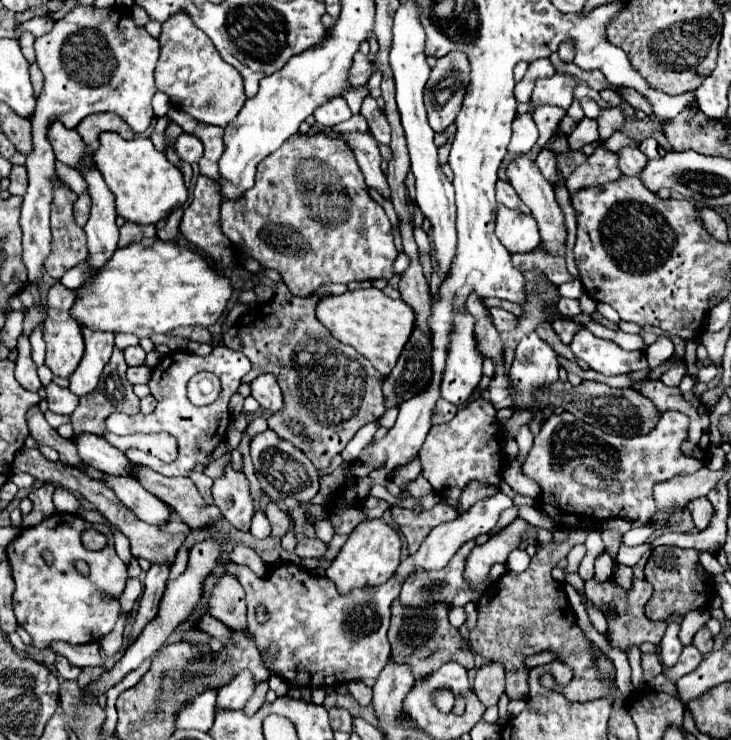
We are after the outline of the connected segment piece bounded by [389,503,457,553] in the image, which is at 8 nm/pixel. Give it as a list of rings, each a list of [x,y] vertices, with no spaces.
[[[437,503],[431,511],[427,513],[415,513],[411,509],[403,509],[399,505],[391,505],[389,507],[391,517],[395,521],[395,525],[399,527],[405,543],[407,543],[407,551],[415,553],[419,549],[419,543],[427,537],[427,533],[445,521],[451,521],[457,517],[457,511],[447,507],[445,503]]]

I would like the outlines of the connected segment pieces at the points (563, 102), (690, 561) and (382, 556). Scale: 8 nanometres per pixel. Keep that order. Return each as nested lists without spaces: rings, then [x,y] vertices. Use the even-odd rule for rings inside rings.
[[[555,73],[551,79],[541,79],[535,83],[531,99],[535,105],[553,105],[553,107],[569,109],[577,85],[579,81],[575,77],[565,73]]]
[[[667,545],[653,547],[651,557],[645,565],[645,579],[653,585],[653,595],[645,607],[645,615],[651,621],[665,621],[671,615],[683,617],[691,609],[707,607],[709,599],[713,597],[713,591],[709,585],[701,583],[701,579],[695,575],[697,561],[699,561],[699,551],[695,549],[679,549]]]
[[[369,519],[353,529],[347,543],[339,549],[337,557],[331,561],[327,569],[327,579],[335,583],[341,595],[351,593],[353,589],[377,587],[383,585],[395,573],[399,565],[399,555],[401,555],[401,539],[395,533],[395,529],[387,525],[383,519]]]

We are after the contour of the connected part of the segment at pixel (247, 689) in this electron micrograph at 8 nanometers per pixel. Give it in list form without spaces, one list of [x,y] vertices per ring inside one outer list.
[[[239,669],[233,679],[219,689],[217,693],[217,707],[225,709],[245,709],[249,699],[255,693],[255,679],[249,669]]]

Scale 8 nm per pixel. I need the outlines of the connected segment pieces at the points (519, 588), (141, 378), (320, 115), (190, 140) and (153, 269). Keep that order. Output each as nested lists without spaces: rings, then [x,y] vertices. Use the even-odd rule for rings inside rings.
[[[589,529],[569,531],[567,541],[543,545],[531,559],[531,565],[523,573],[507,571],[499,581],[493,581],[483,597],[477,601],[479,619],[469,637],[469,647],[475,655],[483,657],[487,663],[501,663],[507,673],[507,697],[527,699],[529,695],[529,667],[525,659],[543,651],[553,651],[559,655],[557,661],[573,669],[573,679],[569,687],[571,701],[593,701],[605,695],[605,687],[599,679],[599,671],[593,663],[587,641],[577,625],[575,611],[571,609],[565,589],[551,577],[551,569],[569,553],[577,543],[583,543]]]
[[[141,365],[141,367],[129,367],[127,369],[127,379],[131,385],[137,385],[137,383],[149,383],[149,377],[151,377],[151,371],[147,365]]]
[[[335,97],[335,101],[327,101],[327,105],[321,105],[317,111],[315,111],[315,121],[325,125],[325,127],[337,127],[341,121],[347,121],[351,117],[351,109],[349,105],[345,103],[345,99],[341,97]]]
[[[181,133],[179,139],[175,141],[175,153],[179,155],[181,161],[185,163],[199,163],[201,155],[203,155],[203,145],[197,137],[191,137],[187,133]]]
[[[143,239],[117,249],[75,293],[71,317],[81,327],[91,331],[133,333],[141,339],[165,335],[181,325],[213,325],[231,297],[231,283],[213,271],[193,249],[161,239]]]

